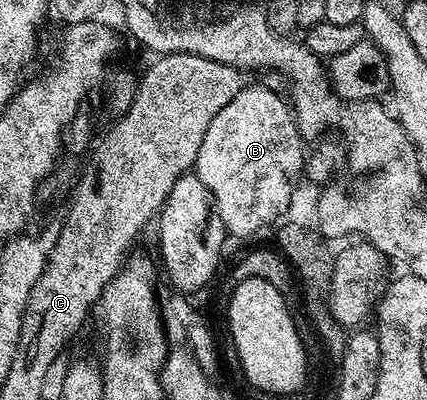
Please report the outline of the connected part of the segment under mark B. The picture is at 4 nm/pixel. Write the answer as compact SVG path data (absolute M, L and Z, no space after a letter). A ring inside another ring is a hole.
M260 83L242 90L218 111L218 115L214 115L214 119L210 119L210 128L202 139L194 172L214 195L218 215L222 215L222 223L231 236L233 233L236 237L248 237L263 225L270 224L279 213L286 212L300 177L302 181L306 169L306 141L289 102L285 98L283 101L280 95L277 90L265 89Z

